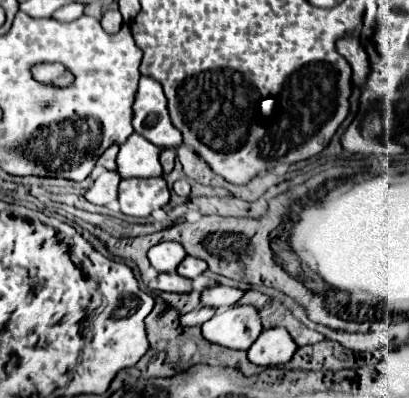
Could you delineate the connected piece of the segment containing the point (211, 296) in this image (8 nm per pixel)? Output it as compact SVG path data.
M215 285L211 289L205 289L201 293L201 305L205 307L235 307L237 301L243 297L243 291L241 289L235 289L235 287L225 287L225 285Z

